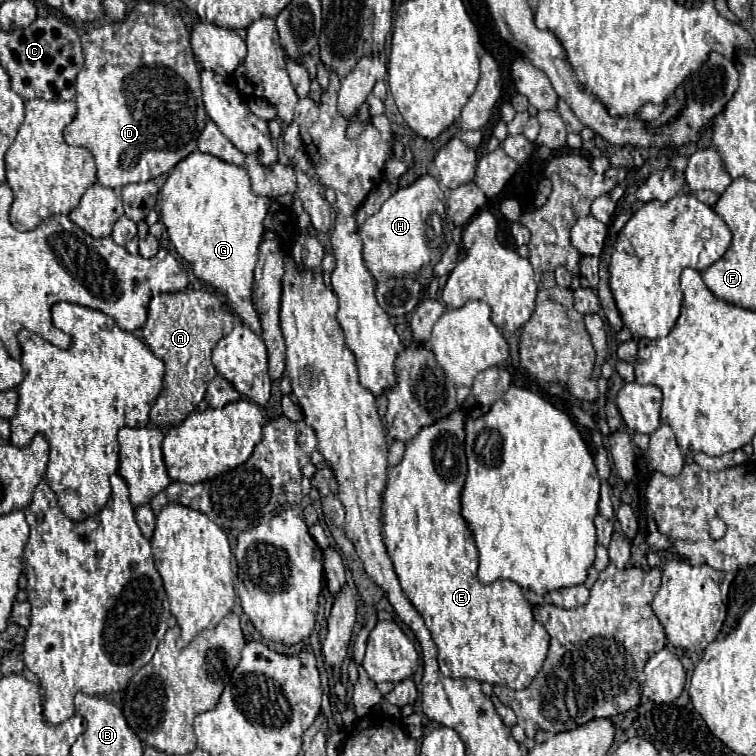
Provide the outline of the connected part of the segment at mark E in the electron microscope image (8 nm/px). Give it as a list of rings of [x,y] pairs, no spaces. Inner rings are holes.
[[[455,409],[453,413],[449,413],[447,417],[435,421],[433,425],[423,427],[413,439],[407,441],[405,445],[405,455],[401,459],[399,465],[395,465],[389,475],[387,475],[387,485],[385,491],[381,495],[381,529],[383,529],[383,543],[387,547],[387,553],[393,561],[395,573],[399,577],[399,583],[403,587],[403,593],[407,595],[407,599],[413,603],[413,607],[421,613],[421,617],[425,619],[427,629],[431,631],[431,637],[439,649],[437,661],[439,661],[439,669],[443,675],[451,677],[451,679],[477,679],[479,683],[487,681],[491,685],[499,683],[499,685],[507,685],[511,689],[525,689],[533,677],[539,673],[539,669],[543,667],[543,661],[547,657],[547,649],[549,649],[549,635],[545,633],[545,629],[541,625],[537,625],[537,621],[533,619],[533,611],[531,605],[525,601],[521,587],[513,581],[495,581],[491,585],[483,585],[477,579],[477,561],[479,561],[479,553],[473,541],[473,533],[469,529],[469,523],[463,519],[461,515],[461,491],[467,479],[467,457],[465,457],[465,413],[461,409]]]

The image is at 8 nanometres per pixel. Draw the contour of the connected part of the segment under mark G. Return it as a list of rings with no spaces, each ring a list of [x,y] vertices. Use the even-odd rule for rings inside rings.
[[[193,151],[169,171],[159,203],[161,221],[177,253],[191,263],[195,277],[227,295],[233,311],[237,311],[243,323],[257,335],[263,331],[251,303],[251,285],[269,203],[271,199],[251,191],[249,173],[243,167],[201,151]]]

